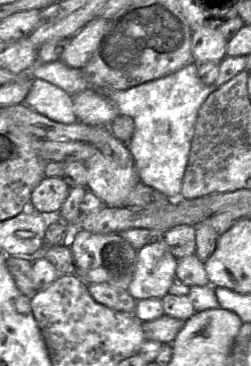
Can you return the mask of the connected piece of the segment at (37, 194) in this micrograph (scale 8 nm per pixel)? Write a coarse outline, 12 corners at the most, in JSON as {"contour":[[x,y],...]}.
{"contour":[[45,177],[31,194],[39,213],[56,214],[70,186],[60,177]]}

